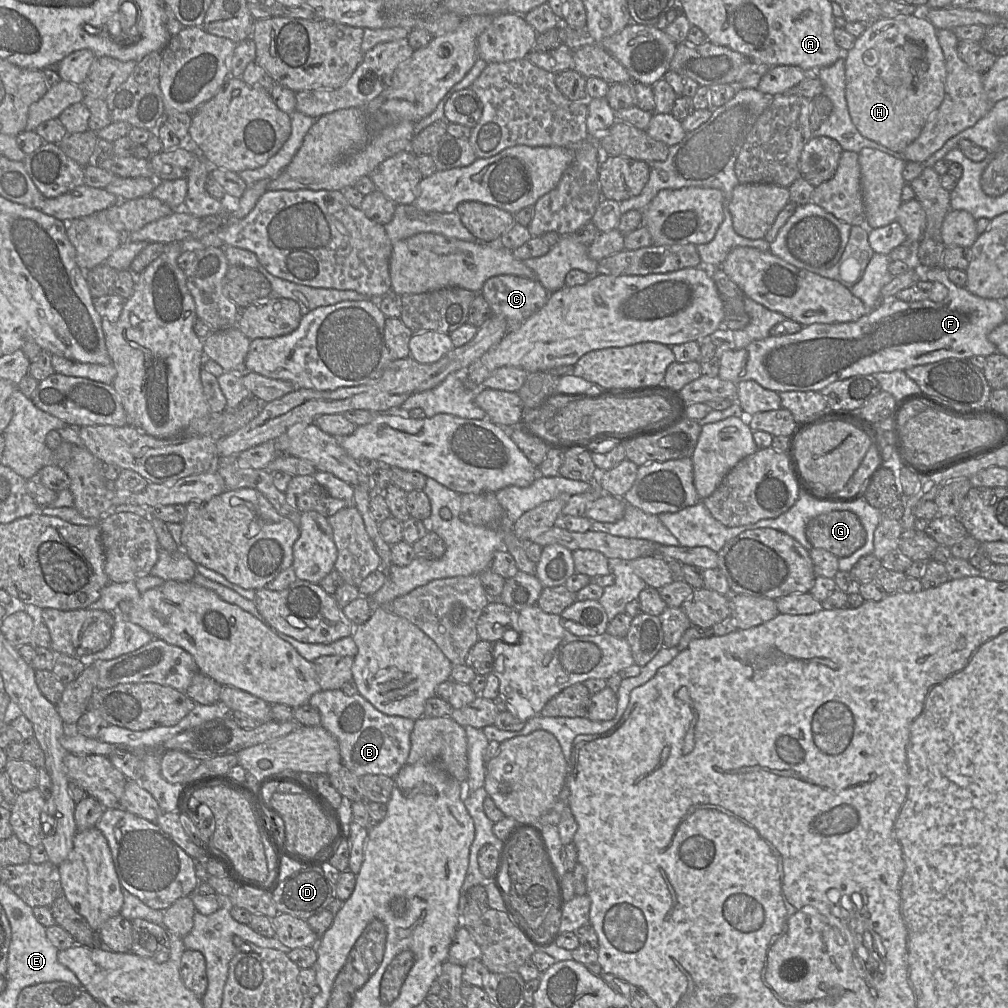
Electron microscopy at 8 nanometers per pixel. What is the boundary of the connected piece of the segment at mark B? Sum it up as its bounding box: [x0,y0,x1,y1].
[307,689,415,777]

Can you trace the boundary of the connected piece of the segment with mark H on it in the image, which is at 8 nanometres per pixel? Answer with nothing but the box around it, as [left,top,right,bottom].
[844,10,946,153]

